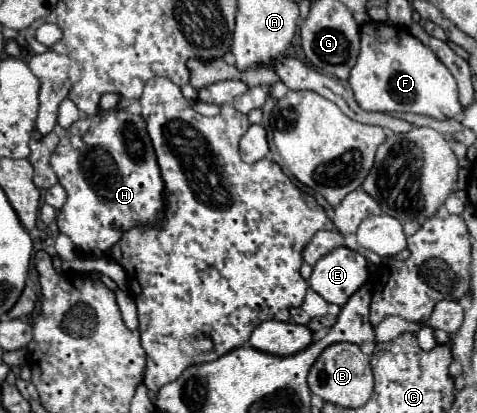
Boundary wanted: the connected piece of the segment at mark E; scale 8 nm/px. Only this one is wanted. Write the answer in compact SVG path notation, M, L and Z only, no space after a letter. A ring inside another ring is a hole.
M347 246L333 248L313 266L309 286L327 302L343 306L351 294L371 280L367 258Z

